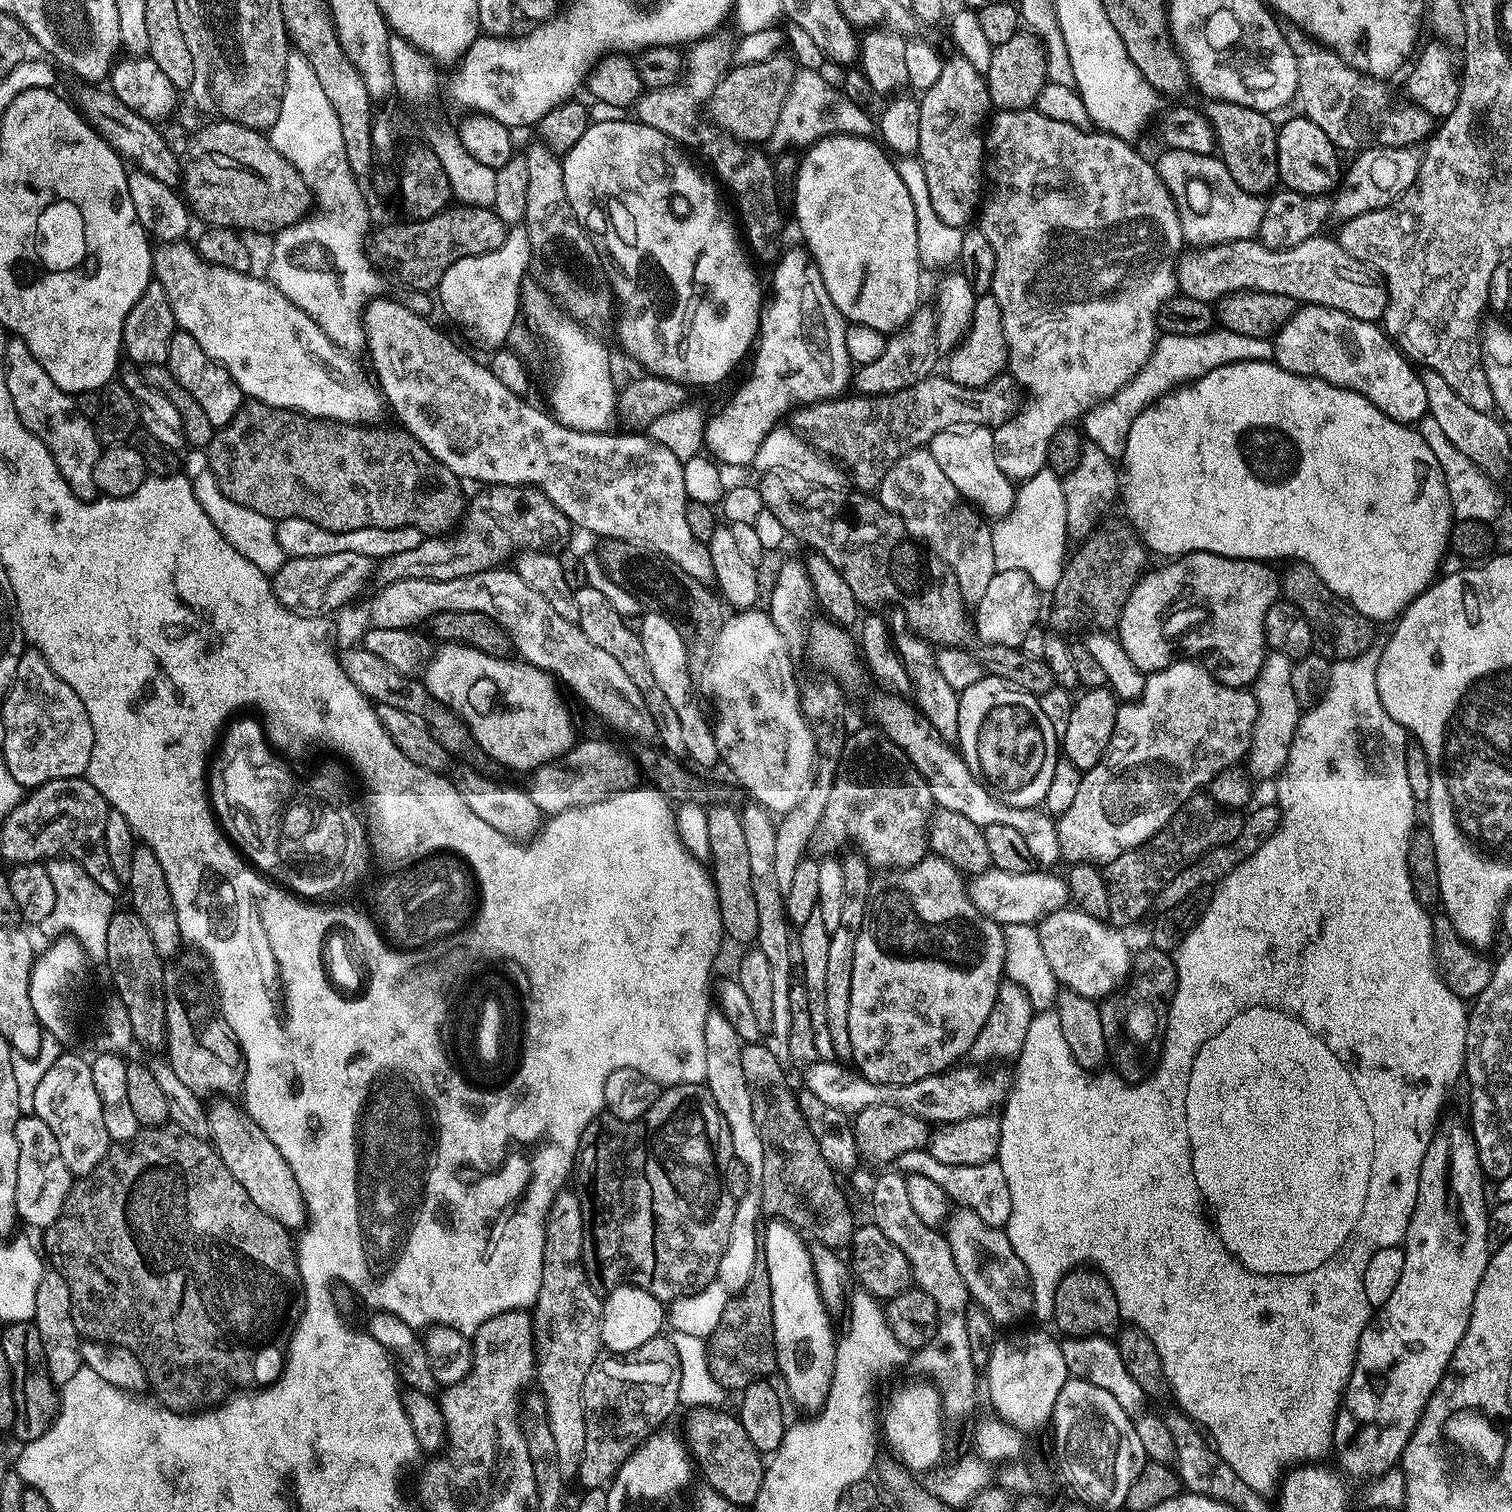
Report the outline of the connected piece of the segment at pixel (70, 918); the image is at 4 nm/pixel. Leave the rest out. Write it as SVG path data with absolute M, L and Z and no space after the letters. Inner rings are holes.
M57 858L47 861L46 867L50 882L54 882L54 910L47 918L47 927L57 928L57 933L75 938L89 961L106 961L106 929L114 911L113 893L102 890L98 882L72 860Z

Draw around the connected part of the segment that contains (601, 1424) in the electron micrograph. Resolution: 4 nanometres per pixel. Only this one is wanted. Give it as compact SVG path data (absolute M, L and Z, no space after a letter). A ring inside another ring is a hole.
M631 1358L601 1359L586 1375L584 1388L586 1438L583 1460L580 1464L578 1481L581 1489L604 1488L624 1466L630 1453L639 1448L649 1436L661 1431L664 1424L680 1403L680 1370L668 1362L634 1362Z

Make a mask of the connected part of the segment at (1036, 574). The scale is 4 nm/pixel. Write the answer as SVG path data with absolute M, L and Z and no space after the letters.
M1046 466L1038 470L1038 474L1017 487L1014 506L1008 509L1007 516L995 521L992 541L997 572L1016 570L1026 574L1044 594L1058 586L1070 552L1070 541L1066 530L1064 482L1053 468Z

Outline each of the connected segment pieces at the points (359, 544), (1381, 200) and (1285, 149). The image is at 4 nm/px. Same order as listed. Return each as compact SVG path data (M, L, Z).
M286 518L275 521L278 546L282 546L285 557L301 556L302 558L314 558L326 554L362 554L369 556L373 562L381 562L387 556L402 554L405 550L414 550L426 538L423 532L416 528L379 528L378 526L366 526L362 530L350 530L349 532L331 532L306 518Z
M1415 147L1405 148L1365 148L1352 165L1347 165L1346 173L1339 183L1340 194L1334 198L1334 212L1338 217L1347 218L1373 212L1379 208L1389 208L1393 202L1416 180L1422 159Z
M1297 114L1283 125L1279 125L1276 133L1276 161L1278 162L1279 183L1289 192L1301 192L1307 196L1321 196L1329 193L1337 185L1342 176L1342 164L1335 144L1326 138L1326 133L1314 126L1307 116Z

